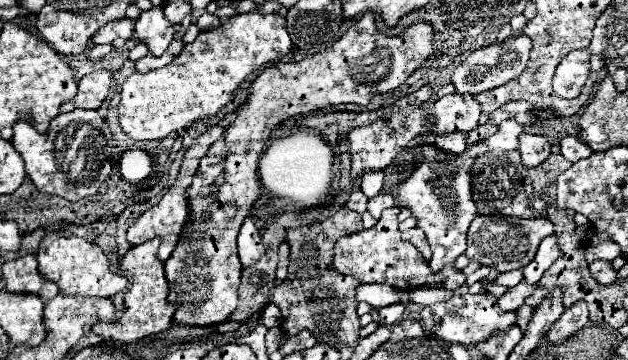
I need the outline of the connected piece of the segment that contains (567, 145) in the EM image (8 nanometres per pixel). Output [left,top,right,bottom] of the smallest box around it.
[561,136,593,162]

